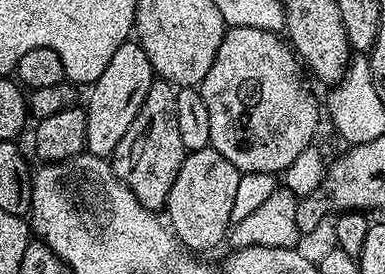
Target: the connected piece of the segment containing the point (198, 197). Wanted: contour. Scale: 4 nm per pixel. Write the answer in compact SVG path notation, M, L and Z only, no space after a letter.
M212 148L187 153L164 207L170 229L187 250L203 252L227 241L236 218L234 205L238 202L242 178L243 175L234 167L232 160L224 160L224 156Z

